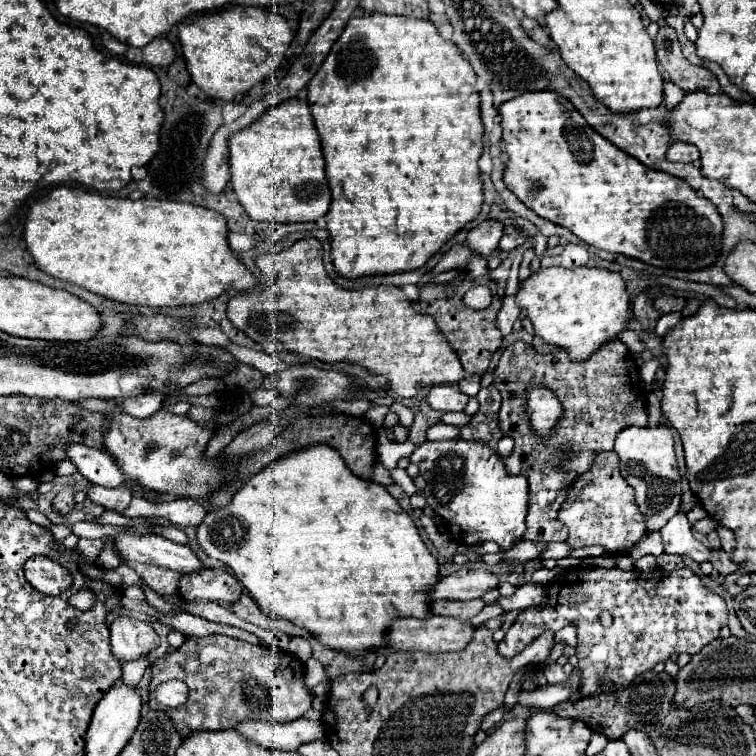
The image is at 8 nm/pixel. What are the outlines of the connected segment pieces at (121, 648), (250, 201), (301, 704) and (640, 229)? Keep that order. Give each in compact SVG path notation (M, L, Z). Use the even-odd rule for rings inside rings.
M118 617L110 625L110 651L120 661L136 661L158 647L156 631L138 619Z
M288 99L266 111L256 123L230 137L230 187L254 221L306 223L324 217L332 193L324 173L324 157L306 101Z
M208 635L208 637L186 637L184 645L180 649L176 649L172 655L164 655L160 659L156 659L152 663L152 681L150 681L150 687L148 687L148 703L152 709L160 709L160 711L166 711L176 727L176 731L182 735L182 737L188 737L190 733L194 731L220 731L220 729L232 729L238 721L242 719L256 719L256 721L272 721L272 723L288 723L288 721L294 721L294 719L300 719L310 707L312 707L312 693L310 689L304 685L304 663L302 661L296 661L292 655L288 653L282 653L282 651L276 651L268 645L250 645L246 641L240 641L240 639L232 639L232 637L226 637L226 635ZM170 679L178 679L178 681L184 681L188 685L188 701L182 705L182 707L176 707L176 709L170 709L170 707L162 707L156 697L154 697L154 689L164 683L164 681L170 681Z
M524 93L502 103L498 111L502 115L504 129L502 143L510 157L504 169L504 183L534 213L570 229L580 241L596 249L634 257L660 269L698 271L716 263L716 257L722 251L724 221L720 219L714 203L698 195L684 179L648 169L614 147L608 139L588 127L572 103L562 99L558 93Z

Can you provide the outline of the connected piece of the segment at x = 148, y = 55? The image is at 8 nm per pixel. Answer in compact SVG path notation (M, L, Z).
M158 37L154 39L150 45L142 47L142 49L134 49L134 47L128 47L124 43L120 43L118 39L108 39L104 41L106 47L112 51L112 53L120 53L124 55L128 61L132 63L138 63L138 65L150 65L150 67L168 67L174 59L176 59L176 51L172 47L172 43L164 37Z

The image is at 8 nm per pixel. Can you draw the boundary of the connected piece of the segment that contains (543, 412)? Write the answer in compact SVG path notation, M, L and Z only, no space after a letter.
M532 387L528 391L528 415L532 429L540 437L552 437L554 425L562 415L562 405L556 395L552 395L552 391L544 387Z

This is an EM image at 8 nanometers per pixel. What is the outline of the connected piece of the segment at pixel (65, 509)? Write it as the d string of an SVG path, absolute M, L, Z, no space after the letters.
M66 485L66 487L62 487L60 491L58 491L58 495L52 499L52 509L56 511L56 513L60 513L60 515L66 515L66 513L70 513L72 509L74 509L74 489L70 487L70 485Z

